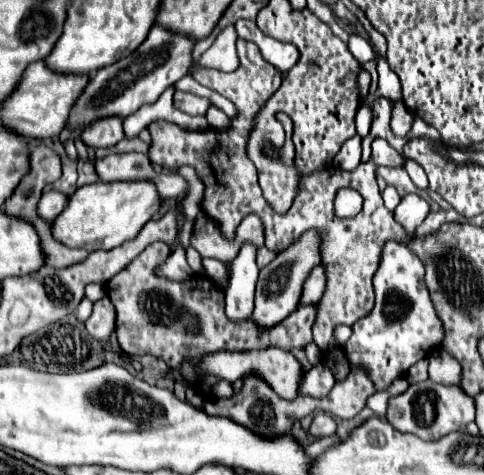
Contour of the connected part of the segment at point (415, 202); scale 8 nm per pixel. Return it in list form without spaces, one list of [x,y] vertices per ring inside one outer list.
[[[408,194],[402,198],[402,202],[398,204],[394,218],[408,230],[410,236],[414,236],[414,230],[418,224],[422,224],[422,220],[430,214],[430,202],[422,196],[416,194]]]

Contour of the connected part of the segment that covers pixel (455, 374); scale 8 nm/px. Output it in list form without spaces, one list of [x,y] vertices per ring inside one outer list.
[[[436,350],[428,356],[428,374],[430,380],[442,384],[460,384],[460,364],[456,358],[448,356],[444,350]]]

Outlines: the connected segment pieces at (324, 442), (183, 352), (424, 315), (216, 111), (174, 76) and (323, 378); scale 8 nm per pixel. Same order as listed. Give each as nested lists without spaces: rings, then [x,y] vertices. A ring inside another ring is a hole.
[[[334,433],[331,436],[322,437],[320,439],[315,439],[310,445],[305,448],[306,454],[311,458],[315,459],[320,454],[324,453],[326,448],[330,446],[335,446],[341,442],[339,436]]]
[[[162,242],[150,244],[136,260],[132,260],[122,272],[118,272],[112,280],[108,280],[108,298],[116,308],[116,340],[120,348],[130,356],[144,356],[152,354],[162,358],[170,368],[180,368],[184,360],[200,360],[200,356],[218,352],[218,350],[230,350],[230,352],[246,352],[246,350],[264,350],[264,348],[306,348],[312,340],[312,324],[316,320],[316,304],[300,304],[294,314],[284,318],[276,328],[256,328],[252,318],[244,320],[244,324],[232,324],[224,312],[224,292],[202,274],[194,274],[186,278],[186,282],[174,282],[168,278],[156,276],[156,268],[166,262],[168,258],[168,246]],[[192,324],[200,324],[200,332],[188,332]]]
[[[396,242],[386,244],[380,268],[374,274],[374,290],[376,304],[368,316],[360,318],[352,326],[354,334],[346,342],[346,356],[350,364],[370,370],[370,378],[376,390],[386,390],[394,378],[404,376],[410,366],[426,356],[426,352],[442,344],[444,326],[440,324],[440,318],[424,284],[424,266],[406,246]],[[400,272],[408,272],[412,278],[418,280],[418,284],[412,286],[408,292],[402,292],[394,286],[394,276]]]
[[[210,106],[208,114],[206,114],[206,120],[214,130],[228,130],[230,128],[230,118],[216,106]]]
[[[154,24],[148,38],[124,60],[118,60],[110,66],[100,68],[90,78],[84,94],[78,98],[78,102],[72,106],[68,124],[74,126],[86,126],[94,120],[106,118],[106,116],[120,116],[126,118],[134,114],[144,104],[154,104],[158,96],[178,82],[182,76],[188,74],[192,66],[192,50],[196,40],[192,40],[186,34],[164,30],[164,26]]]
[[[314,366],[304,374],[304,384],[300,384],[300,394],[312,396],[312,398],[324,398],[334,384],[336,380],[330,368]]]

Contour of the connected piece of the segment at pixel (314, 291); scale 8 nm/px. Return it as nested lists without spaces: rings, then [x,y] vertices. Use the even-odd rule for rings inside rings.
[[[324,266],[314,268],[312,276],[308,276],[308,284],[304,284],[304,294],[302,294],[302,304],[304,302],[316,302],[324,294],[324,282],[326,282],[326,272]]]

